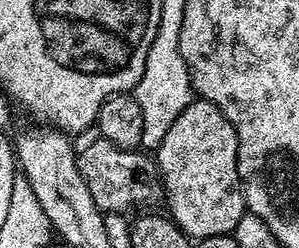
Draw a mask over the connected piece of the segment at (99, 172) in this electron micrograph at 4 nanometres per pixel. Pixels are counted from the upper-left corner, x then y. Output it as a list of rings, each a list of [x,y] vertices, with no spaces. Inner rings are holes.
[[[95,139],[88,142],[83,149],[81,146],[76,156],[80,175],[88,191],[92,191],[92,199],[102,214],[122,213],[125,209],[140,204],[141,201],[163,200],[162,175],[158,172],[157,160],[149,152],[121,149],[111,141]]]

